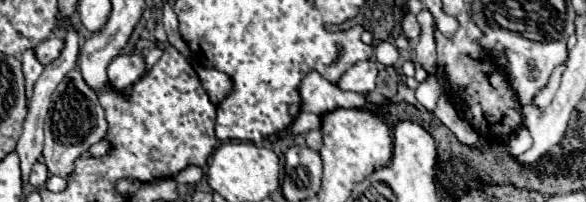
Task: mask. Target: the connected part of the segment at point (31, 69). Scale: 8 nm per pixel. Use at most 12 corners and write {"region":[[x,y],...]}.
{"region":[[33,50],[23,52],[21,64],[25,74],[27,102],[31,100],[33,84],[43,72]]}

